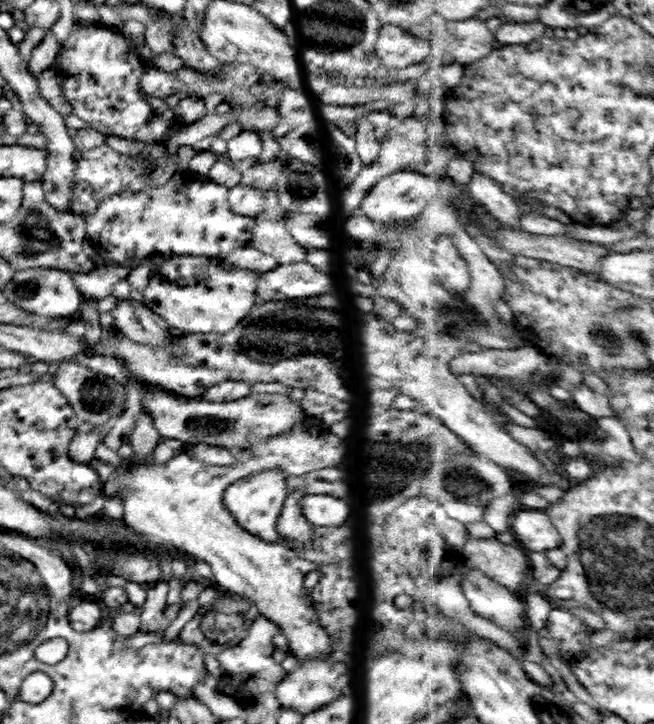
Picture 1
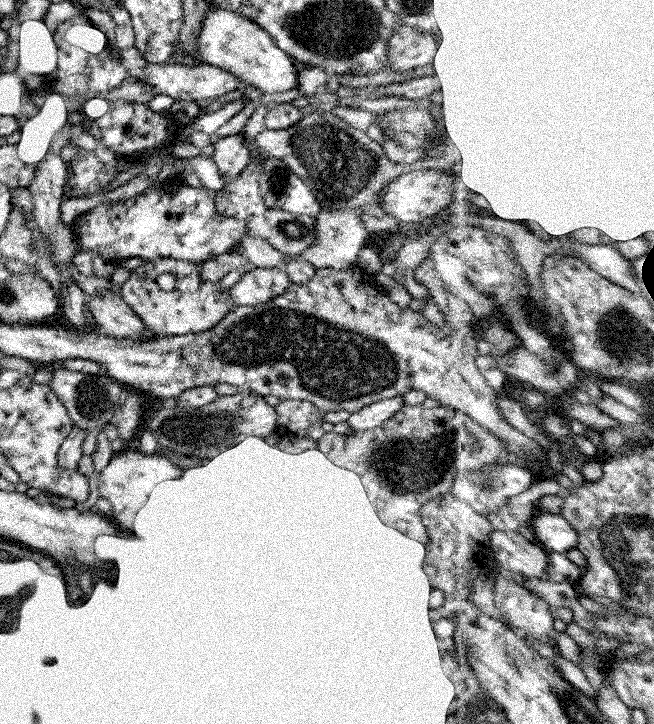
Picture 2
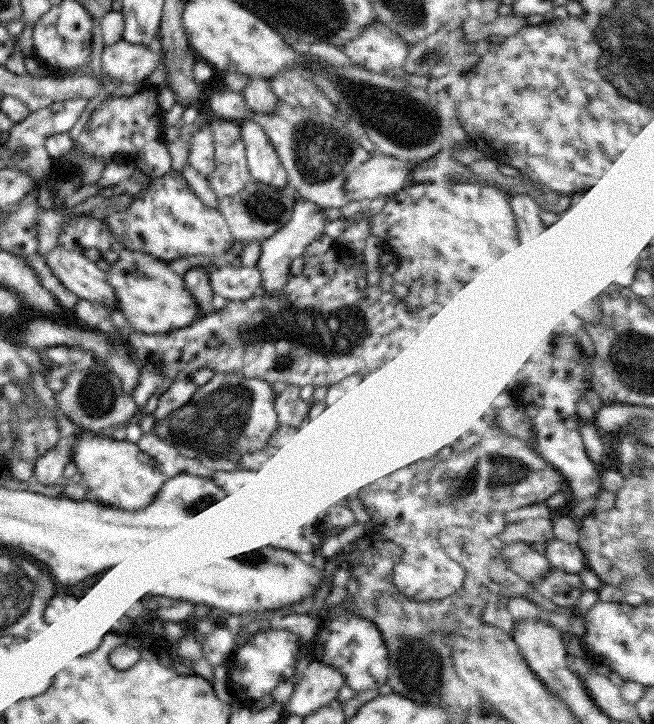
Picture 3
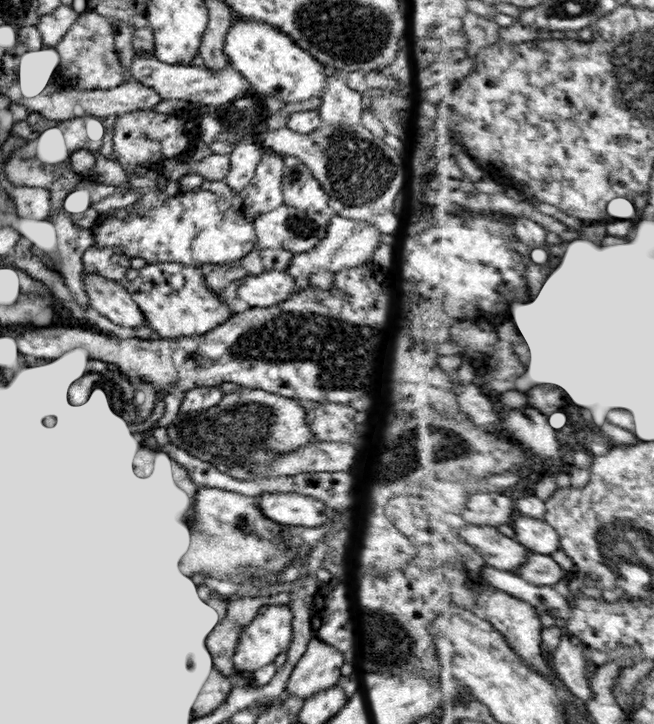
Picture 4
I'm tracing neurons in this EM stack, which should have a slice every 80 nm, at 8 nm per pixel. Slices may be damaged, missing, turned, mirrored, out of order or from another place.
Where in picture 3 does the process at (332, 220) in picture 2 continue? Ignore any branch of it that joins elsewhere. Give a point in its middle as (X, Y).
(306, 225)

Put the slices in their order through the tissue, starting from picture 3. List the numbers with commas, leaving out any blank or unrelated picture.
3, 4, 2, 1

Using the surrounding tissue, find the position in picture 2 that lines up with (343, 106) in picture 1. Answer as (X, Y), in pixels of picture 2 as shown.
(366, 103)

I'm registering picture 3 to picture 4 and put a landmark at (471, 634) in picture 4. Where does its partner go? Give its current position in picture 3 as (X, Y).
(498, 651)

